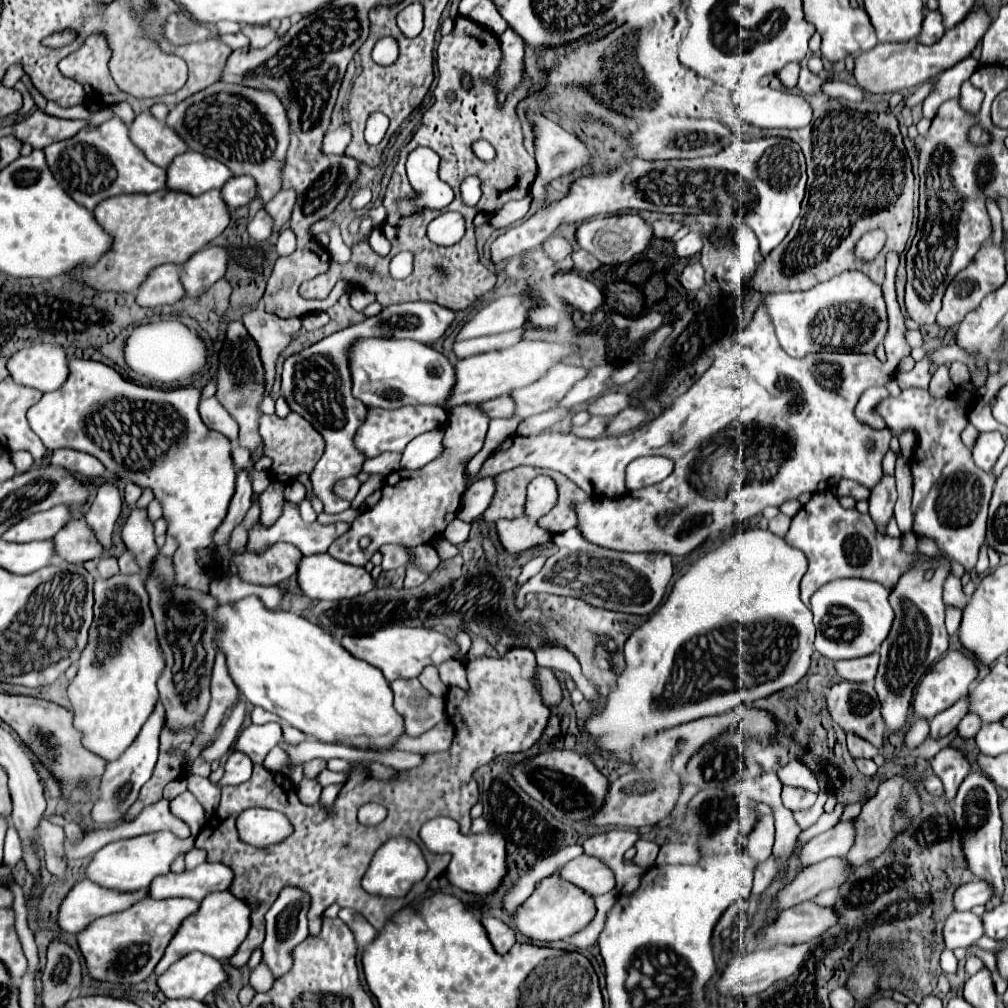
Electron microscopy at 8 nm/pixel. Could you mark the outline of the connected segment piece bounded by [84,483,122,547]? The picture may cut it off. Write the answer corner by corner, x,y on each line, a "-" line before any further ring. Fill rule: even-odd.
104,483
98,489
96,499
92,501
90,509
84,515
86,523
96,531
98,541
104,547
110,547
110,537
112,537
114,523
120,515
120,505
122,505
122,499
120,499
120,493
118,493
116,485

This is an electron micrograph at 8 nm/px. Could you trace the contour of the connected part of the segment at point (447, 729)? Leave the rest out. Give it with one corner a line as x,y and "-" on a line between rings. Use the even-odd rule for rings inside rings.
438,723
430,731
424,733
424,753
434,751
448,751
454,739
454,727
452,723

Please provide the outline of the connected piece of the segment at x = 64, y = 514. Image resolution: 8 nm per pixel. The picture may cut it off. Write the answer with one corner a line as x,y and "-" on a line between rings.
64,505
52,507
48,511
40,511
40,513
34,513
30,517
22,519
14,527
10,527
2,535
2,539
14,541
14,543
30,543
30,541
52,539
52,535
56,535
56,531
60,531
60,527
64,527
70,519
72,519
70,507
64,507

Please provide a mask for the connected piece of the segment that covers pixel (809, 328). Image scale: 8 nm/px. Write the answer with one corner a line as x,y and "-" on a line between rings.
844,271
804,293
776,293
762,301
768,305
780,345
792,357
804,357
812,351
874,353
888,333
880,285
872,283
862,271

